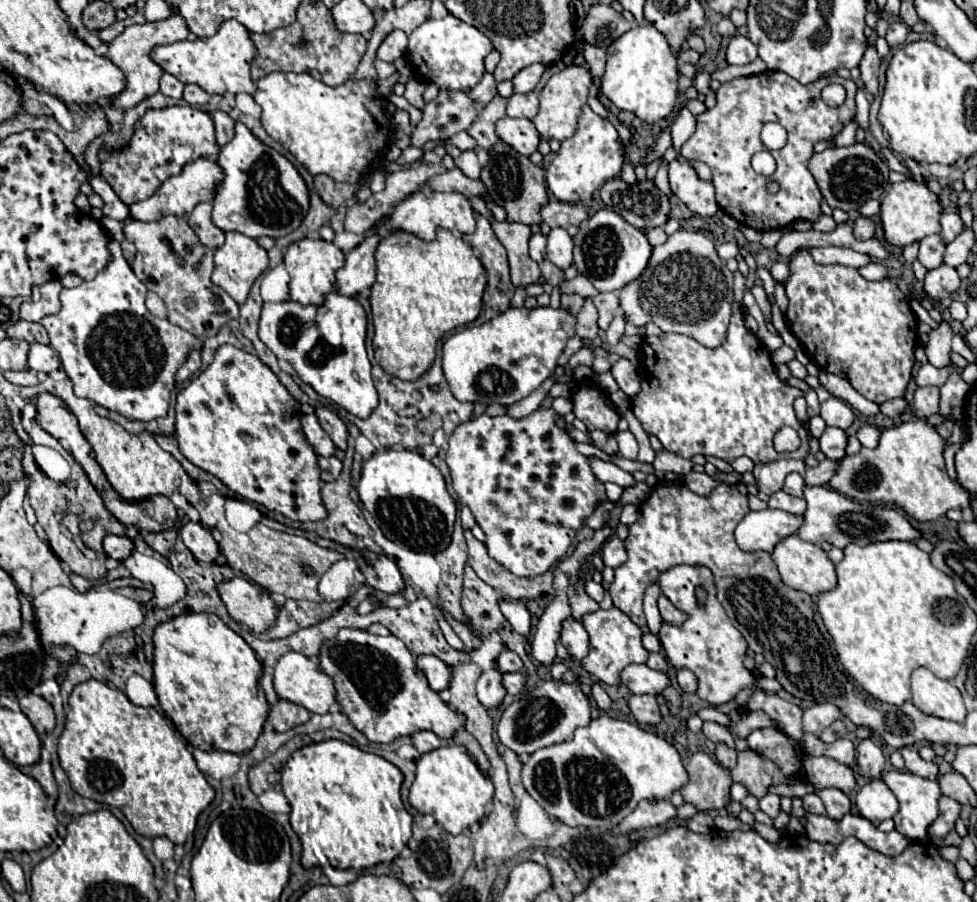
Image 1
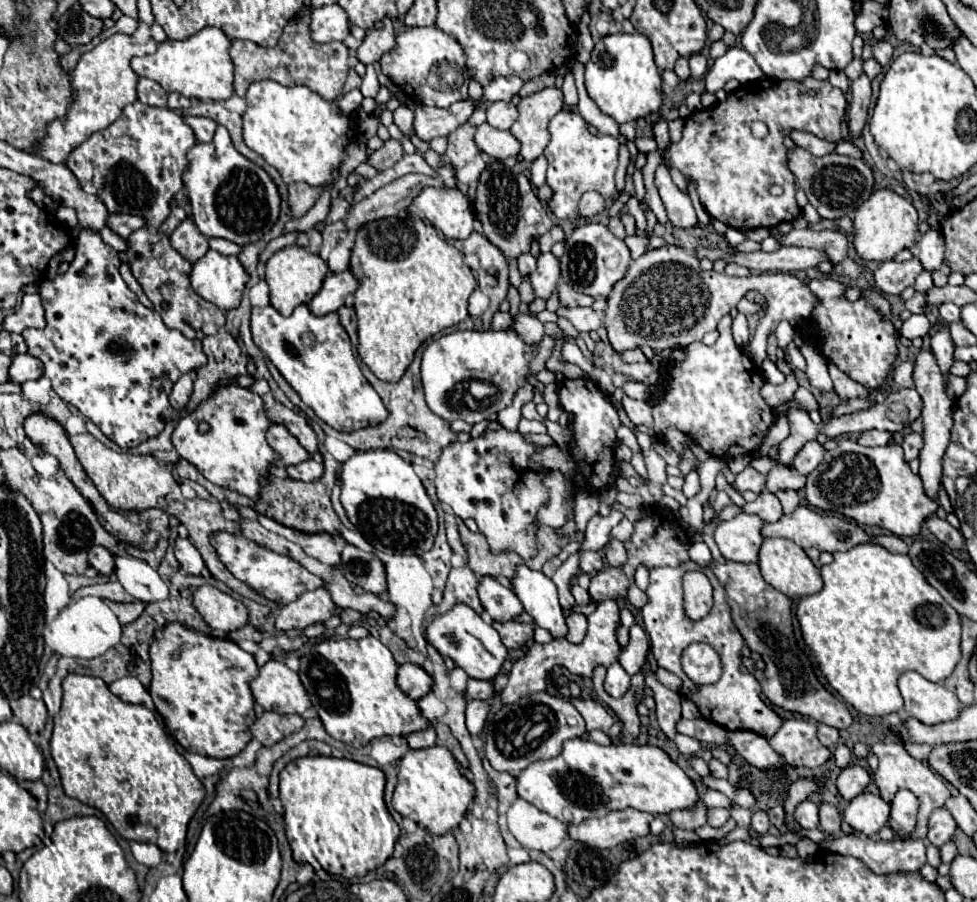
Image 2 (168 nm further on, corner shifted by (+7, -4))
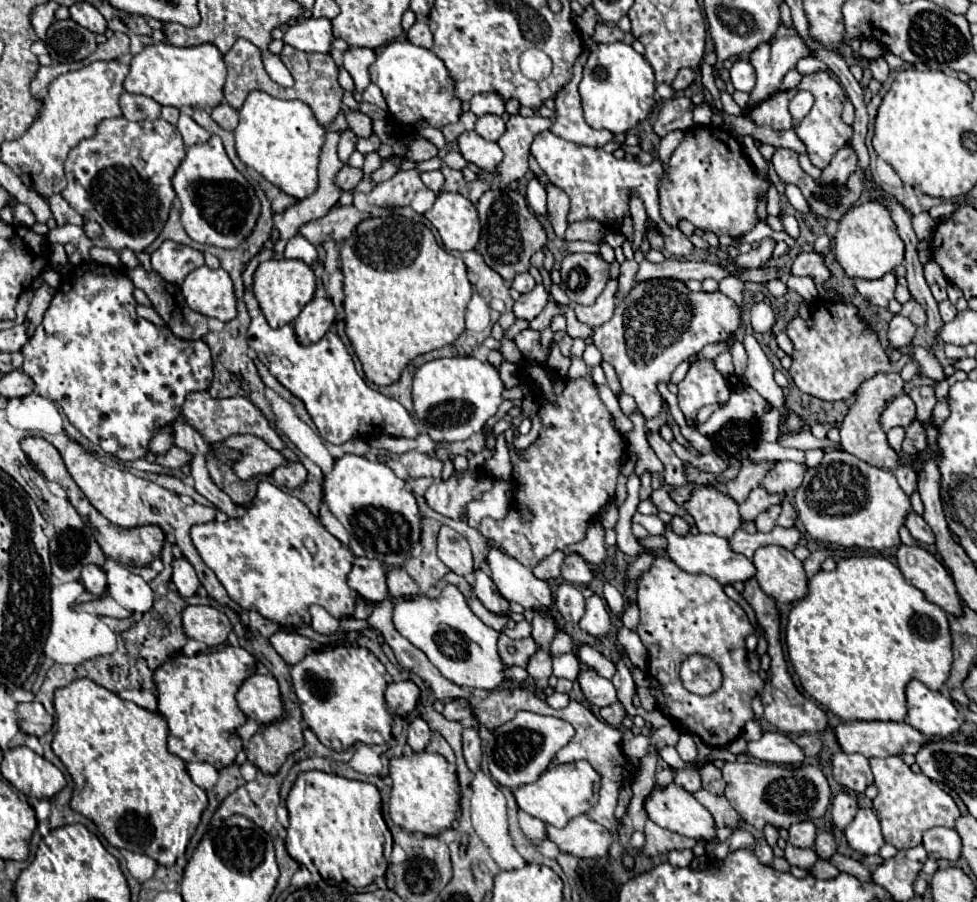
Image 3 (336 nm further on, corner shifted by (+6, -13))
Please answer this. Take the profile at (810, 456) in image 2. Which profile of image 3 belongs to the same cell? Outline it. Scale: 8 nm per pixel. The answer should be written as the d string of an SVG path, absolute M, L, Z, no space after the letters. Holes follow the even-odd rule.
M778 461L762 479L762 487L768 493L790 493L800 487L806 465L792 461Z

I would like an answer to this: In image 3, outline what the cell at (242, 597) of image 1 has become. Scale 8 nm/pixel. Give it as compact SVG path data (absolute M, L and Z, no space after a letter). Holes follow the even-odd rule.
M190 605L182 611L182 627L190 639L196 639L206 647L222 645L232 631L232 625L222 611L202 605Z

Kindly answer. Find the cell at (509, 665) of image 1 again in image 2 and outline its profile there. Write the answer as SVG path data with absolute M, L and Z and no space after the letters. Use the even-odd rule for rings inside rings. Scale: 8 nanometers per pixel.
M457 604L447 614L437 616L427 628L427 638L441 652L441 656L453 658L459 668L477 680L493 680L507 658L507 648L503 646L497 630L485 624L481 616L465 604Z

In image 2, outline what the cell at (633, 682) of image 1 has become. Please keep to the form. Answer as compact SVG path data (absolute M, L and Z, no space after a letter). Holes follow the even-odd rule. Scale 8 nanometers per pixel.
M611 664L609 666L609 676L605 678L605 692L613 698L623 696L631 688L631 676L625 672L621 664Z

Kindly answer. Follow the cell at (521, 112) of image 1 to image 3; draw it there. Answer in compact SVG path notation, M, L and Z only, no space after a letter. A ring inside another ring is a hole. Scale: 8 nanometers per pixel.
M482 115L482 117L478 117L474 131L476 131L480 137L484 137L486 141L496 141L496 139L504 133L504 127L506 127L506 125L504 125L502 117Z

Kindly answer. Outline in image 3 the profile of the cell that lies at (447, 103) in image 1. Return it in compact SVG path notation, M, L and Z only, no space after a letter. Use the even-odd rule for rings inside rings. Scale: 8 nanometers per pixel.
M344 165L338 173L336 173L336 179L334 179L334 185L340 189L340 191L354 191L356 185L360 183L360 179L364 177L362 169L354 169L354 167L348 167Z

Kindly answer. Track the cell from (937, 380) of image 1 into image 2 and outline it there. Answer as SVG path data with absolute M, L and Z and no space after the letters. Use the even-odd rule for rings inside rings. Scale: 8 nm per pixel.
M901 362L895 366L893 370L893 380L895 380L895 388L913 388L913 364L911 362Z

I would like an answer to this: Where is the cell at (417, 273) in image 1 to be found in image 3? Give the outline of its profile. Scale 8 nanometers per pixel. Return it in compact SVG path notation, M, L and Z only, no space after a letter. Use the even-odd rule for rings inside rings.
M394 213L360 221L352 235L340 243L340 269L344 273L346 335L362 363L364 375L376 385L396 383L414 357L452 345L464 331L464 311L472 297L466 265L460 257L444 251L424 223Z

